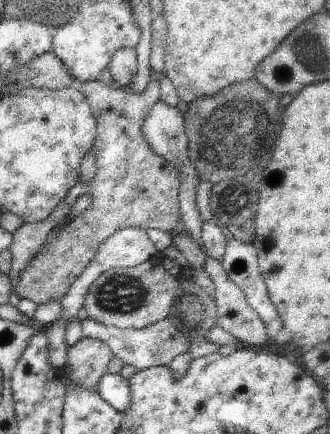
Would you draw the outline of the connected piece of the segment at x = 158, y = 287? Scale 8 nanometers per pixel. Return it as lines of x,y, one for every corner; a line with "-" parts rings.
157,252
136,267
114,267
99,275
90,286
84,307
90,318
104,325
142,329
170,316
180,279
164,269
163,255

